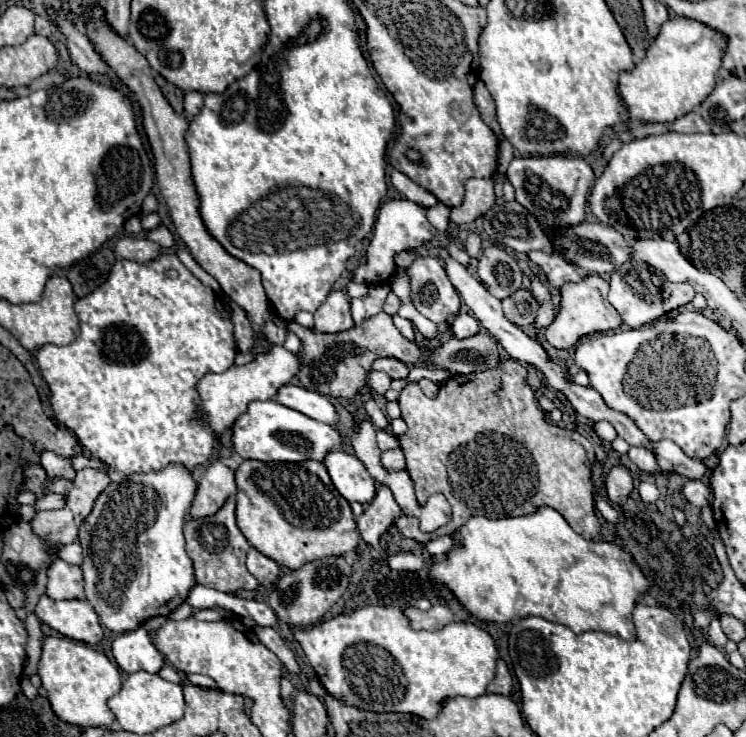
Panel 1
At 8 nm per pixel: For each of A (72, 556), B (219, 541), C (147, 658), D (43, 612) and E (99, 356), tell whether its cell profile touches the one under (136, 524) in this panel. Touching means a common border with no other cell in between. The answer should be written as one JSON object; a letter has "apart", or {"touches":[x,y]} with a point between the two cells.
{"A":{"touches":[82,551]},"B":{"touches":[186,552]},"C":{"touches":[129,630]},"D":{"touches":[93,610]},"E":{"touches":[161,469]}}

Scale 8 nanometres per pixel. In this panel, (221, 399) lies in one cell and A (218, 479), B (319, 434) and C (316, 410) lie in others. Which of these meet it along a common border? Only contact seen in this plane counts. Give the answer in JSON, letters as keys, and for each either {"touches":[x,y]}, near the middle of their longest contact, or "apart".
{"A":"apart","B":{"touches":[247,407]},"C":{"touches":[279,388]}}

